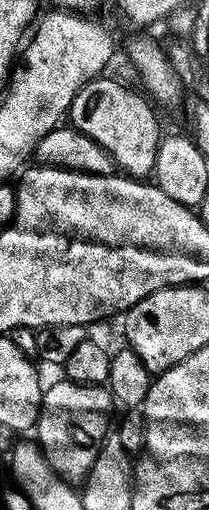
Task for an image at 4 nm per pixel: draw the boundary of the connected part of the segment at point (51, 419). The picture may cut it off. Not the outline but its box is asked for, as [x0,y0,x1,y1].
[37,378,112,482]

